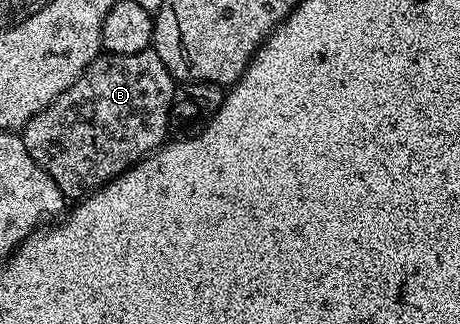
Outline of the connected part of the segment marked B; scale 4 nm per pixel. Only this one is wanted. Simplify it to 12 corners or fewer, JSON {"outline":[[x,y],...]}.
{"outline":[[153,48],[104,53],[25,123],[83,198],[165,144],[177,82]]}

